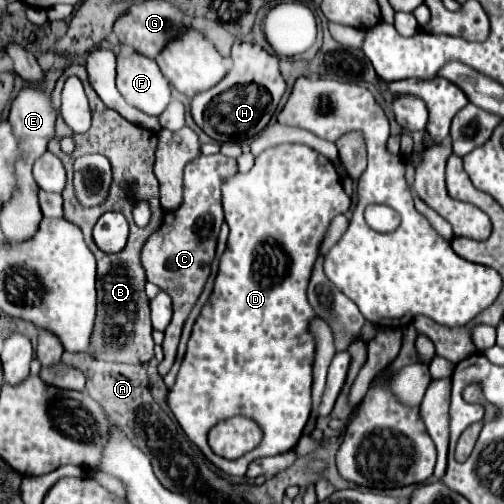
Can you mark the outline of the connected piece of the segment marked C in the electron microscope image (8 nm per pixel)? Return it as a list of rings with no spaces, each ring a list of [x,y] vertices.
[[[224,154],[214,156],[198,156],[192,160],[184,170],[184,202],[176,212],[166,212],[164,224],[156,234],[148,238],[142,250],[142,266],[146,270],[148,282],[160,286],[174,304],[172,322],[166,328],[164,338],[164,360],[158,366],[160,376],[166,376],[174,364],[178,340],[182,334],[182,326],[194,308],[202,288],[210,276],[210,262],[214,260],[216,240],[220,234],[220,226],[224,222],[222,202],[220,202],[220,188],[226,178],[238,172],[236,160]]]

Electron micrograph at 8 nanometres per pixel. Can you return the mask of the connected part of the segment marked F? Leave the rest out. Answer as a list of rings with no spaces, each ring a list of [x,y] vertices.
[[[138,52],[118,56],[116,86],[128,104],[150,116],[160,116],[172,100],[170,82],[162,76],[158,64]]]

